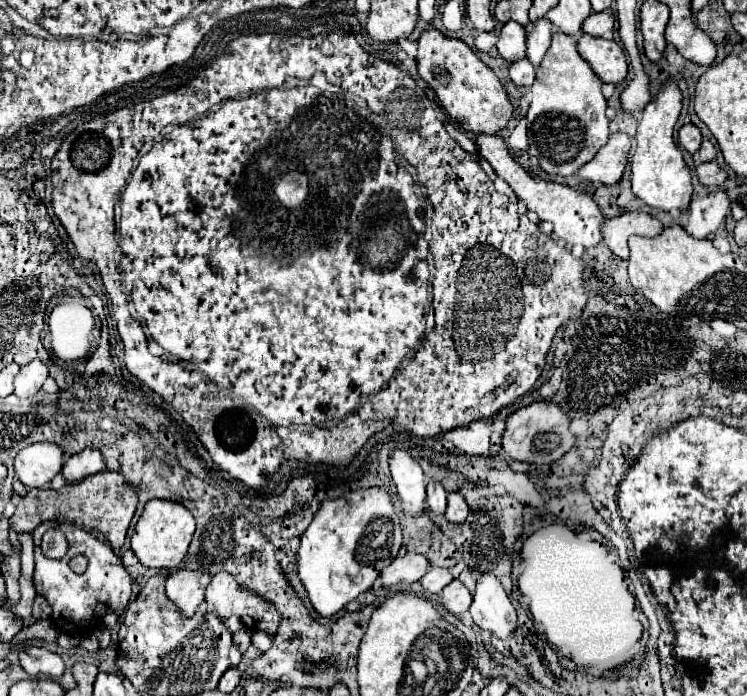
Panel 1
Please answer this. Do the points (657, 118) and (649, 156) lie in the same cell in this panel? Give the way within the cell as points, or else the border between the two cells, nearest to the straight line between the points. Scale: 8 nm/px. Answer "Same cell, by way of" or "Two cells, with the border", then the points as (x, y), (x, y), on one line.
Same cell, by way of (659, 138)

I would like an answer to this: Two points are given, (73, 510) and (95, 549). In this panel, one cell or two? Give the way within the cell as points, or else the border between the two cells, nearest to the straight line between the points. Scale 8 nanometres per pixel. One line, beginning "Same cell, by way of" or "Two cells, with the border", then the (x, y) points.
Two cells, with the border (56, 525), (60, 522), (71, 522), (72, 524), (85, 527), (87, 530), (92, 530), (92, 532), (96, 532), (98, 536), (102, 537), (118, 552)

